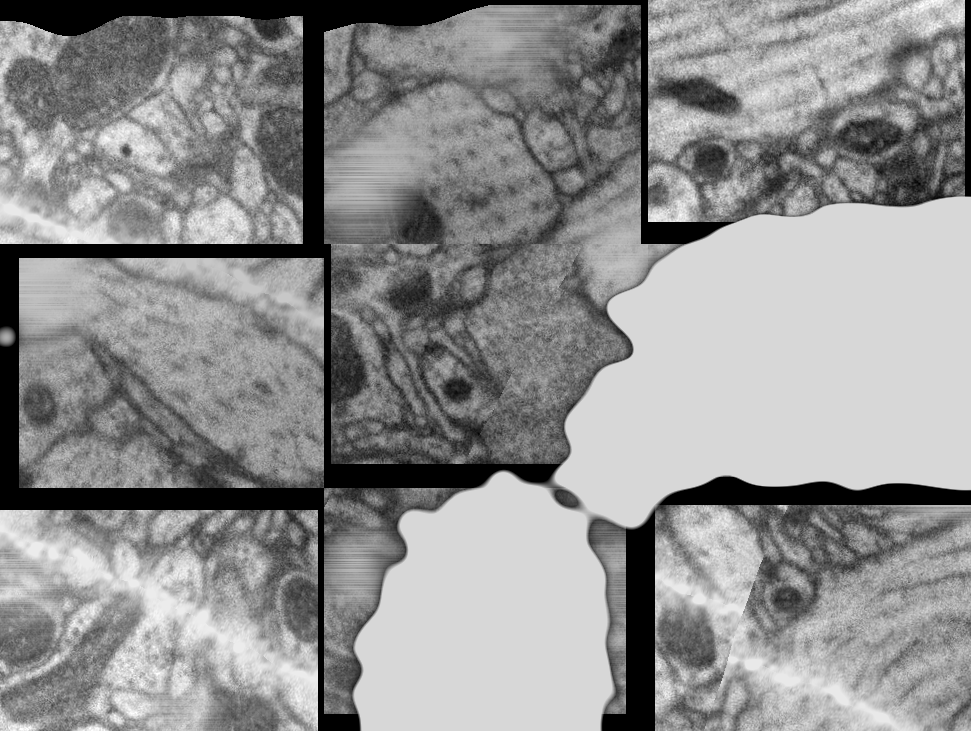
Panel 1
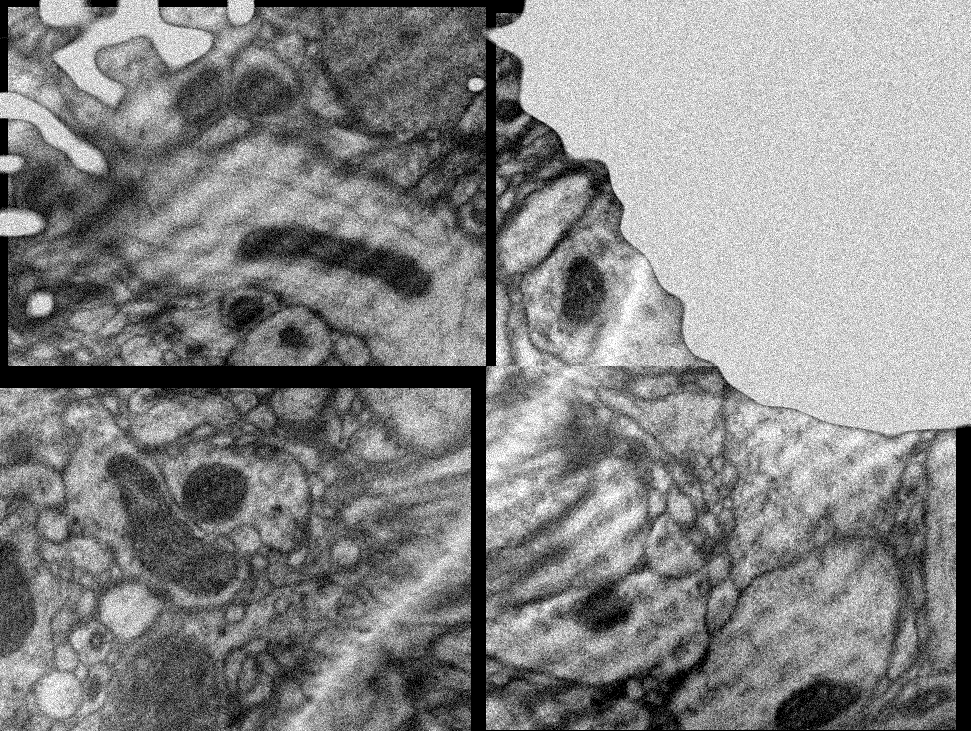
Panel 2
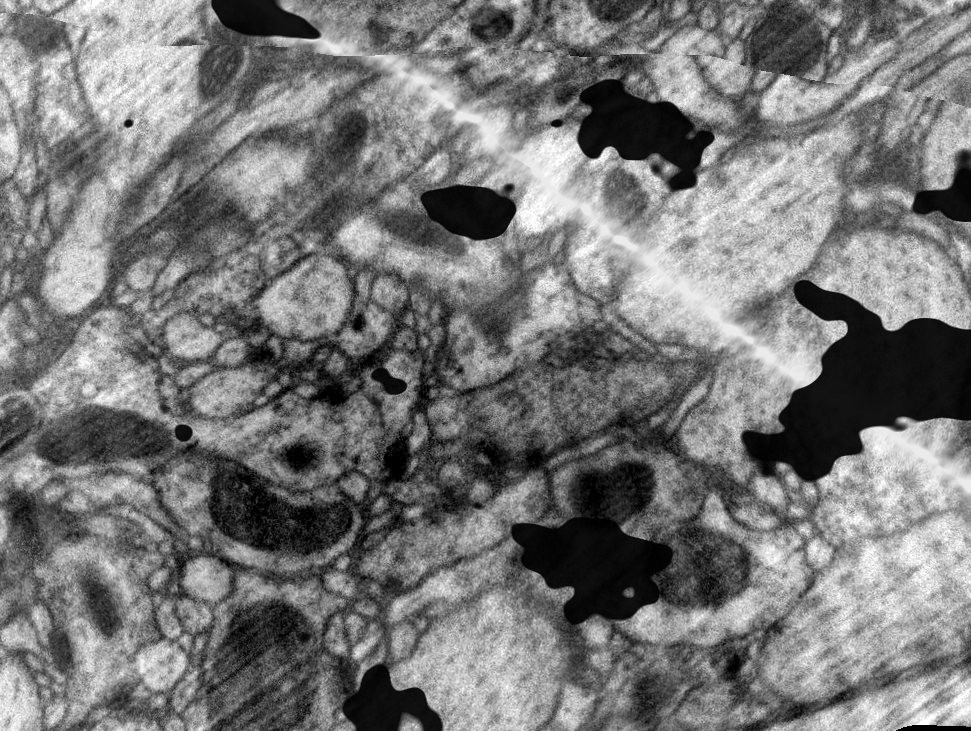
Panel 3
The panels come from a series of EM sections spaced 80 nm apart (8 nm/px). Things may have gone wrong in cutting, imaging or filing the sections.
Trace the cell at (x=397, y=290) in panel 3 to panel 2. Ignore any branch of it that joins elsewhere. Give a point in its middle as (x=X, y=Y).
(x=352, y=350)

